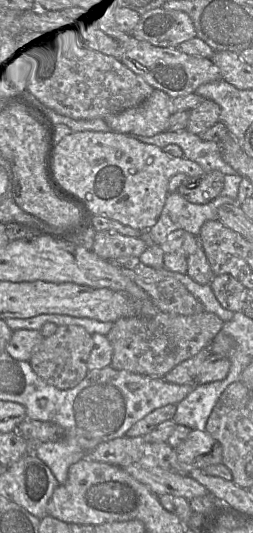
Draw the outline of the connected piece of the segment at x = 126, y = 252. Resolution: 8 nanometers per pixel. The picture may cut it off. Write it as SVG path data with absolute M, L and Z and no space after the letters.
M100 230L95 233L92 252L108 260L124 256L140 257L147 248L146 242L140 237Z

